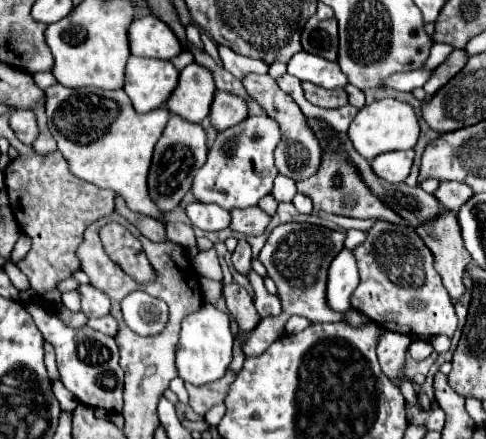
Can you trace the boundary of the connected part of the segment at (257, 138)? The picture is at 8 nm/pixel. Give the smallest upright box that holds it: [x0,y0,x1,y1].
[191,115,281,211]

